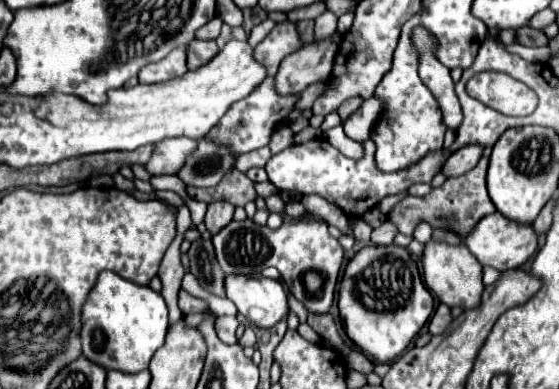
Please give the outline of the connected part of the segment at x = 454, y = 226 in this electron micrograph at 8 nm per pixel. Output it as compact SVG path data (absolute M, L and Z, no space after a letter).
M481 159L475 169L471 169L469 173L461 175L459 179L447 179L441 187L431 189L431 193L427 193L425 197L407 197L401 203L397 203L393 207L393 211L389 213L391 221L399 227L401 233L405 235L413 235L415 227L419 223L429 223L431 229L449 229L455 235L461 237L461 241L467 239L467 235L473 231L473 227L489 213L495 211L495 205L491 203L489 195L487 195L487 185L485 185L485 175L487 175L487 161L489 159Z

